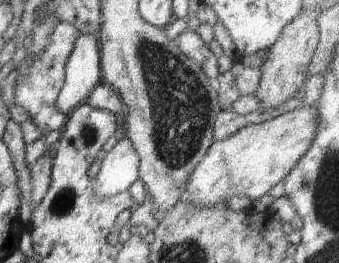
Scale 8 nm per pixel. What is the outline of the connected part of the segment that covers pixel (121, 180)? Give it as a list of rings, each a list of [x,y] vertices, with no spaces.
[[[125,137],[116,142],[101,162],[101,168],[95,179],[95,196],[109,198],[129,190],[138,179],[139,157]]]

